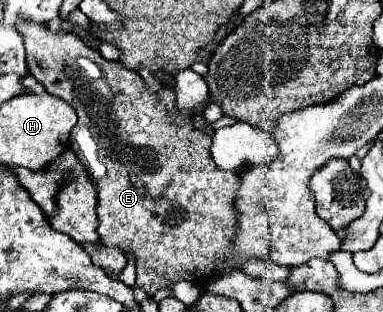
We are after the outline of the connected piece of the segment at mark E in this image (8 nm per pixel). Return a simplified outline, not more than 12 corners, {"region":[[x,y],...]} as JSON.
{"region":[[18,20],[74,106],[100,244],[148,296],[204,288],[238,234],[212,136],[74,32]]}

